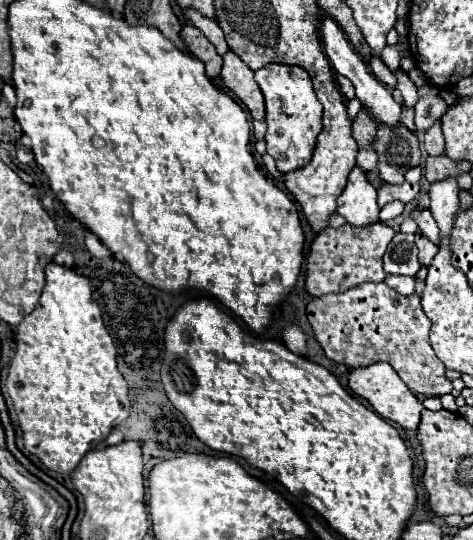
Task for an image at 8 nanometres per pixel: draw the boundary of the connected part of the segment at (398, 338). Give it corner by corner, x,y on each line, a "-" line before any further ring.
384,282
360,284
346,292
326,294
308,304
308,322
326,358
346,368
388,362
414,394
444,396
452,392
444,364
434,356
428,340
430,320
422,312
418,294
402,296

